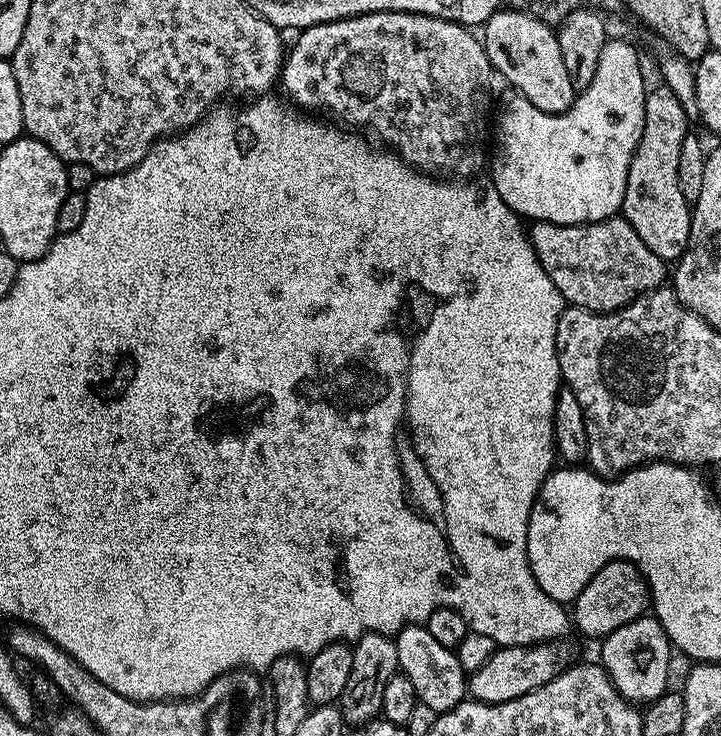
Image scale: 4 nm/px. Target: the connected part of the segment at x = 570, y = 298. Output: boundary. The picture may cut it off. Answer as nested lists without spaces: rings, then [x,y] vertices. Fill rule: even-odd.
[[[623,215],[593,224],[547,224],[537,220],[531,227],[530,239],[538,262],[550,274],[550,282],[558,286],[561,301],[569,305],[592,312],[614,312],[665,283],[666,261],[638,238]]]

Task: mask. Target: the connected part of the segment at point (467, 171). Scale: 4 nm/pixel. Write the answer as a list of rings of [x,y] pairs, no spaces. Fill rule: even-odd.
[[[371,12],[361,16],[348,16],[345,20],[326,22],[318,26],[310,26],[299,33],[300,36],[287,49],[284,57],[284,67],[280,73],[279,83],[284,84],[284,92],[293,100],[295,107],[300,110],[313,108],[313,113],[323,114],[341,125],[352,130],[369,128],[377,136],[381,145],[399,154],[407,164],[428,174],[439,174],[444,178],[472,178],[475,172],[485,171],[486,148],[484,143],[490,140],[490,117],[494,112],[494,92],[492,96],[492,76],[494,69],[486,54],[481,37],[465,25],[456,24],[453,20],[443,20],[433,16],[423,16],[413,12]]]

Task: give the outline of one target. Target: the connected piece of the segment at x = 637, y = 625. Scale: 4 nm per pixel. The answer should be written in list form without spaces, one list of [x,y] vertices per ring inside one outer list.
[[[645,614],[626,622],[626,626],[618,626],[618,630],[603,637],[601,644],[599,663],[625,700],[647,706],[669,691],[668,663],[674,657],[674,649],[655,615]]]

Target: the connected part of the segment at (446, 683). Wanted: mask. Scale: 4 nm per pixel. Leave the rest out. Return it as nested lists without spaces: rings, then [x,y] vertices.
[[[407,624],[402,631],[396,633],[395,648],[398,650],[399,671],[410,678],[414,685],[416,699],[419,703],[429,706],[437,712],[448,712],[464,702],[467,697],[468,674],[462,670],[461,663],[453,649],[439,645],[435,637],[430,635],[427,625]]]

